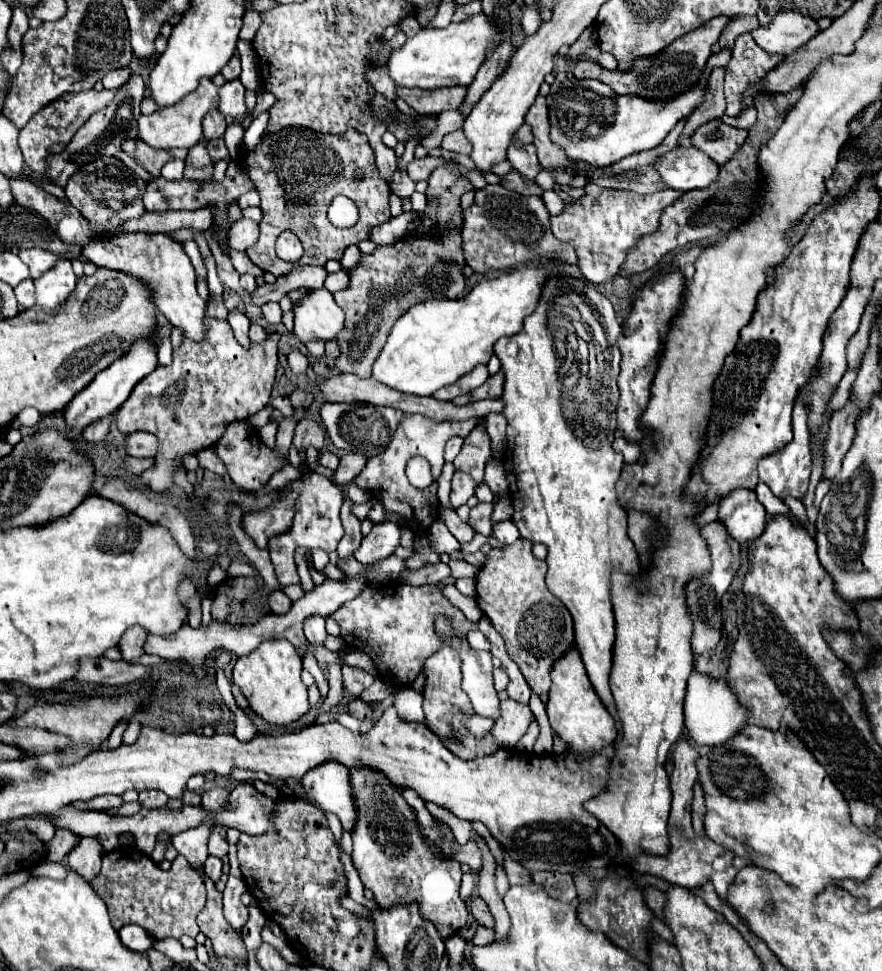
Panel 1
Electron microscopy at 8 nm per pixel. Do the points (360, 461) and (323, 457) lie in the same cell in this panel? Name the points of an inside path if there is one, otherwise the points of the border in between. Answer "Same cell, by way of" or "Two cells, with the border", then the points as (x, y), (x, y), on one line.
Two cells, with the border (334, 471), (338, 467), (340, 454)

